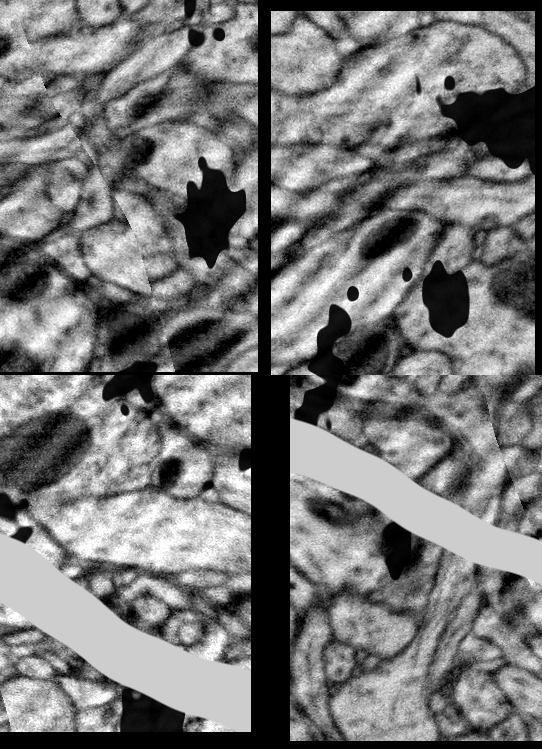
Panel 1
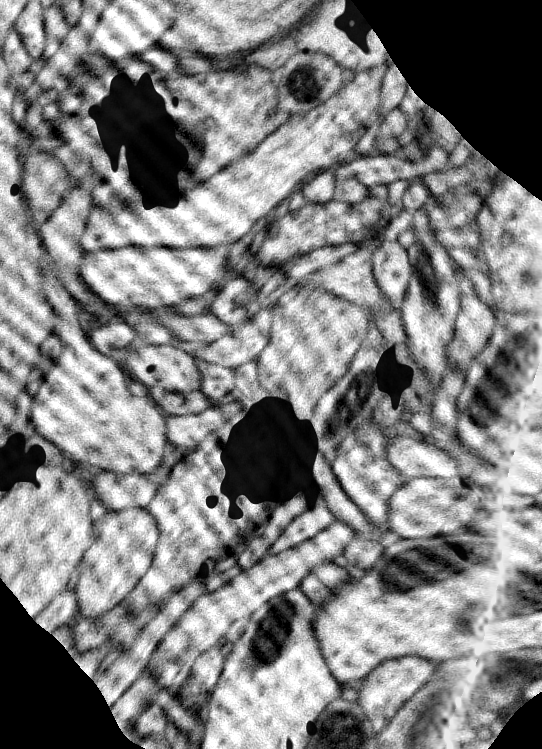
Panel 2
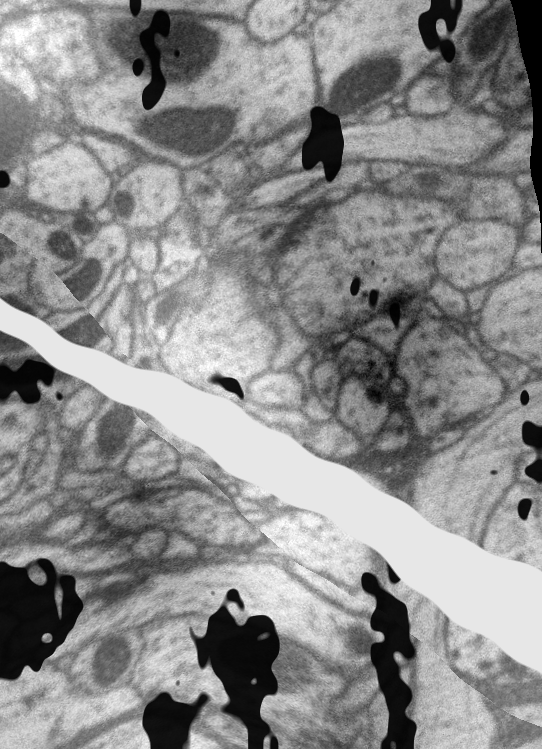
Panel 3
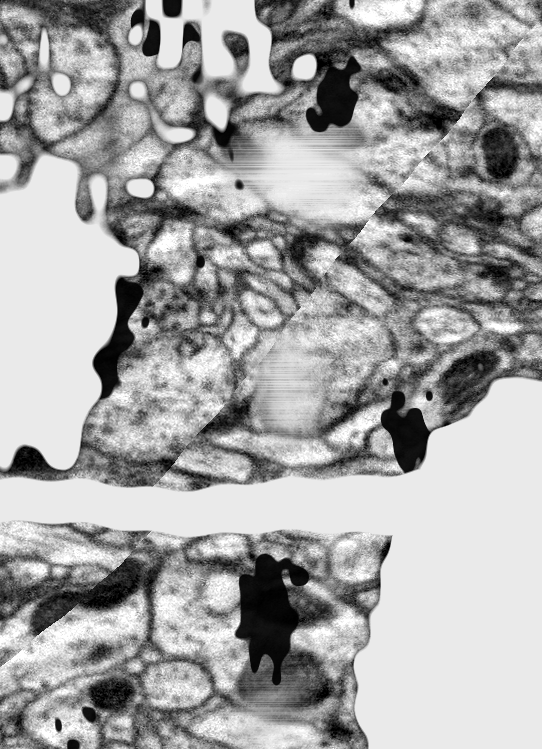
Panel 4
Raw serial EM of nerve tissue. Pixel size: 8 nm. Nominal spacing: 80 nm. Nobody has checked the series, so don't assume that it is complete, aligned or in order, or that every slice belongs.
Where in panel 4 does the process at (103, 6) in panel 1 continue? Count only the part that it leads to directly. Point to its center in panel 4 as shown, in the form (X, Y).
(347, 281)

